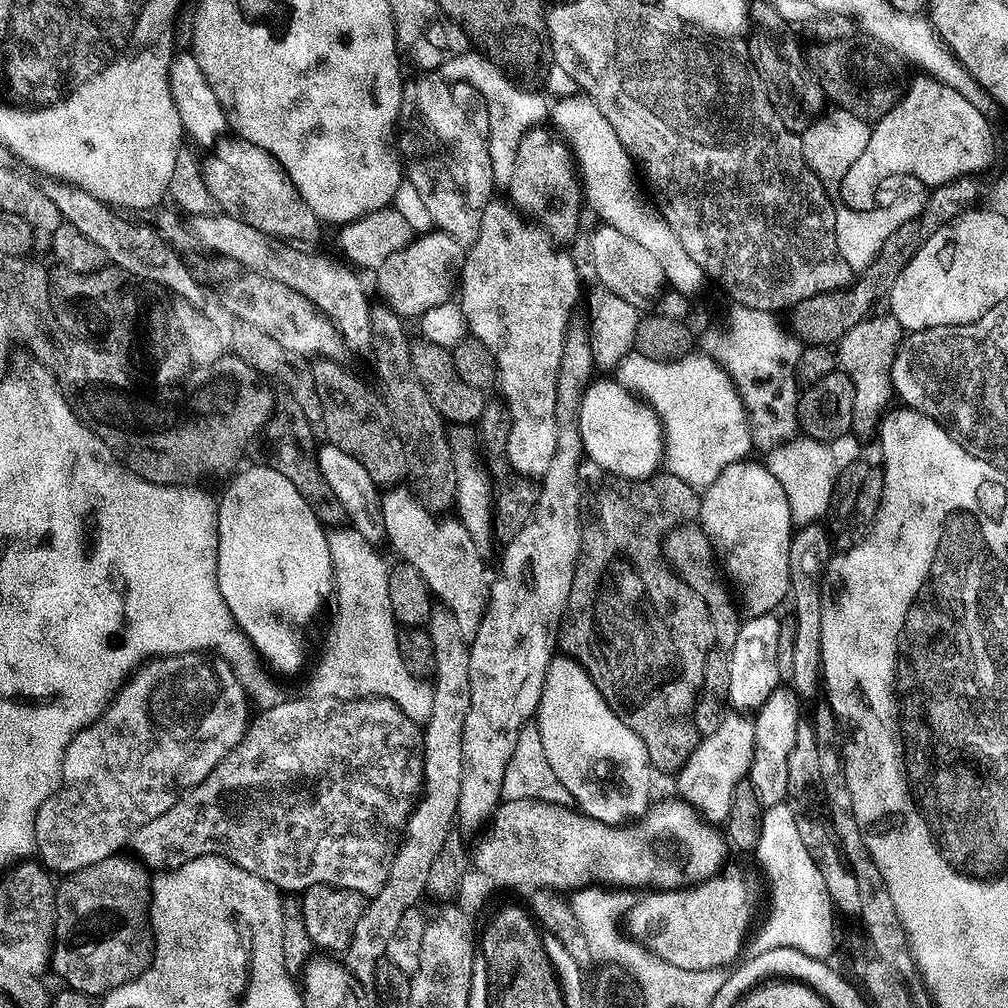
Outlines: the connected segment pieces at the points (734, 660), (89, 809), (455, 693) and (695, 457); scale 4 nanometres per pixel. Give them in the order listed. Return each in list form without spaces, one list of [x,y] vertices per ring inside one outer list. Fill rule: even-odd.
[[[776,614],[767,616],[748,616],[743,621],[738,630],[738,638],[734,642],[734,646],[727,653],[728,670],[726,673],[726,681],[728,680],[728,692],[726,688],[726,700],[733,704],[733,709],[757,710],[761,708],[766,700],[770,698],[770,694],[775,688],[781,687],[782,669],[778,666],[778,634],[780,633],[781,617]]]
[[[207,651],[183,652],[177,656],[152,658],[141,664],[124,681],[123,688],[112,697],[112,703],[104,709],[104,713],[94,723],[83,728],[81,732],[77,732],[76,737],[69,742],[68,749],[64,751],[60,786],[50,798],[46,798],[46,802],[42,802],[36,815],[36,852],[39,863],[49,873],[67,874],[77,872],[90,864],[96,864],[107,856],[117,855],[121,851],[119,848],[123,844],[125,847],[139,828],[146,826],[146,822],[158,818],[158,814],[166,814],[166,810],[170,810],[170,806],[174,806],[174,802],[187,788],[192,788],[198,782],[202,782],[202,778],[206,778],[206,774],[210,774],[210,770],[214,770],[214,766],[218,766],[218,762],[222,762],[222,758],[226,758],[226,754],[230,754],[230,750],[234,750],[234,746],[238,746],[238,742],[242,742],[250,725],[248,699],[250,696],[245,689],[244,681],[236,675],[235,670],[222,657],[209,654]]]
[[[443,606],[433,607],[426,631],[432,641],[436,670],[432,689],[433,710],[426,721],[428,730],[426,728],[422,736],[424,782],[418,803],[402,833],[400,847],[396,849],[396,857],[392,859],[388,878],[379,894],[371,897],[358,926],[350,934],[349,940],[352,941],[348,944],[346,967],[360,982],[364,982],[367,976],[369,979],[375,973],[376,965],[387,957],[390,938],[394,938],[402,914],[417,907],[421,903],[419,900],[429,891],[430,866],[434,866],[442,842],[446,842],[453,831],[452,820],[454,824],[458,816],[460,775],[464,773],[462,728],[466,726],[466,710],[470,710],[470,644],[458,626],[458,618]]]
[[[632,350],[621,359],[614,370],[614,376],[625,388],[632,389],[660,413],[666,433],[667,471],[682,478],[686,486],[697,490],[709,488],[714,478],[718,478],[718,474],[726,470],[726,466],[749,459],[751,452],[748,451],[754,448],[754,441],[749,428],[749,417],[737,392],[736,383],[727,370],[708,355],[693,350],[677,360],[655,360]]]

